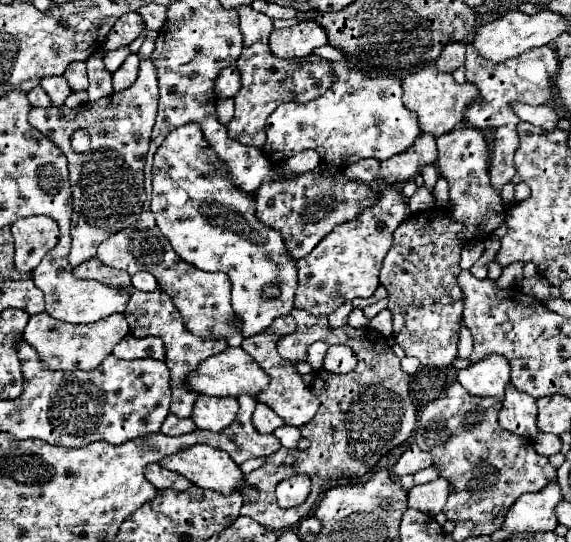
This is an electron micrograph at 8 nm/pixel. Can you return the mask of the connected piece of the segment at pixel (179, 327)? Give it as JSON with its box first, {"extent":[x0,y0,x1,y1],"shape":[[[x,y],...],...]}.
{"extent":[124,290,228,418],"shape":[[[134,290],[124,314],[126,314],[126,320],[130,324],[132,336],[136,336],[136,338],[144,338],[144,336],[162,338],[162,342],[166,346],[166,366],[170,368],[170,374],[172,374],[172,380],[170,380],[170,386],[172,386],[170,412],[178,418],[188,418],[192,414],[192,404],[194,404],[198,394],[188,390],[186,376],[194,368],[198,368],[198,364],[202,360],[206,360],[208,356],[224,352],[228,344],[224,340],[212,340],[212,338],[206,340],[206,338],[200,338],[200,336],[186,332],[182,316],[178,316],[178,310],[174,308],[170,296],[166,296],[166,292],[162,292],[162,290],[158,290],[158,292],[138,292],[138,290]]]}

